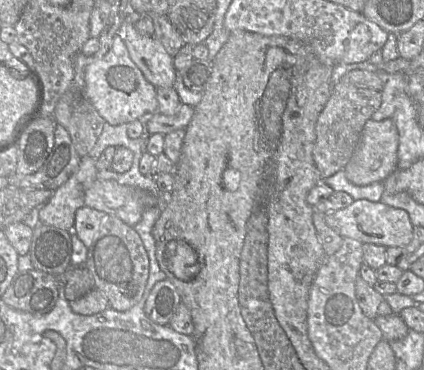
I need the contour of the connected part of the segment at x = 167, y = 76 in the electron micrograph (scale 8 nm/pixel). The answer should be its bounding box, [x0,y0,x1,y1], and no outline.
[118,19,177,88]

